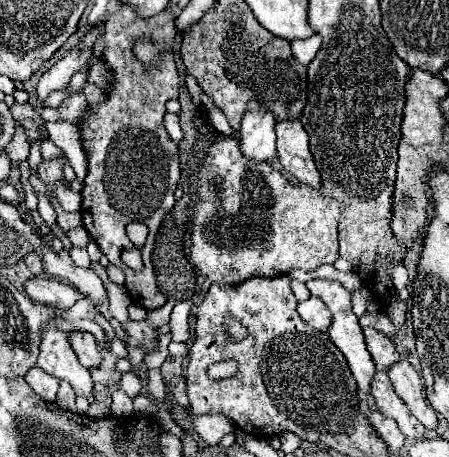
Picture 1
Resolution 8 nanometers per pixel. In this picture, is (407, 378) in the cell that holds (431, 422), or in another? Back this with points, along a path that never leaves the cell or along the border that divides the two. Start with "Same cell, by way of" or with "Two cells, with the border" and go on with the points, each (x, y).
Same cell, by way of (411, 402)

